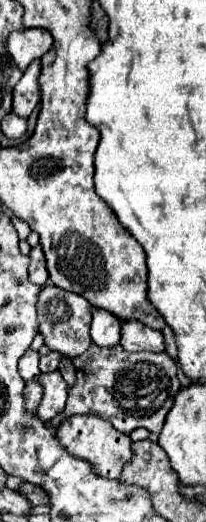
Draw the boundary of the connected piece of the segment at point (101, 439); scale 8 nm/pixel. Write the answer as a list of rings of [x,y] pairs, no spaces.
[[[69,416],[57,430],[59,444],[77,458],[83,458],[85,462],[91,462],[95,466],[95,472],[103,478],[115,480],[121,474],[123,464],[131,458],[131,438],[127,434],[119,434],[111,422],[103,422],[103,418],[95,416]]]

